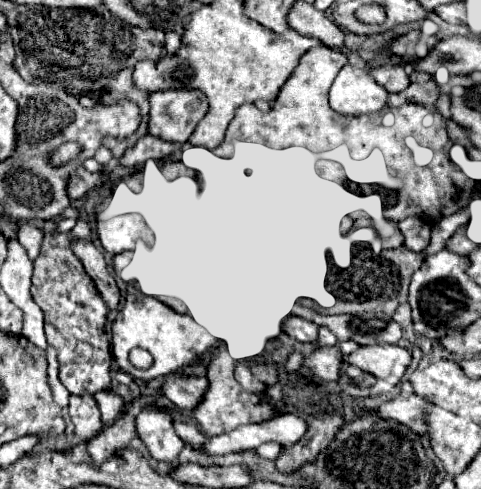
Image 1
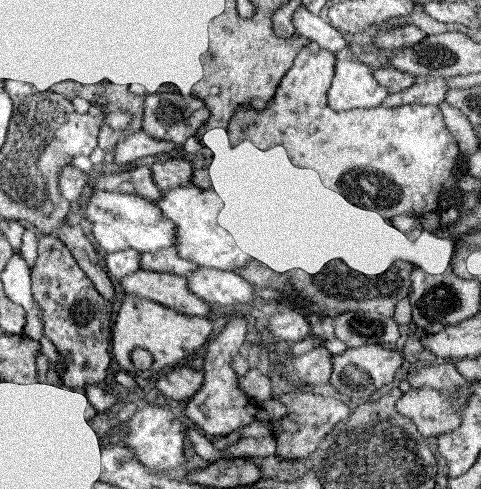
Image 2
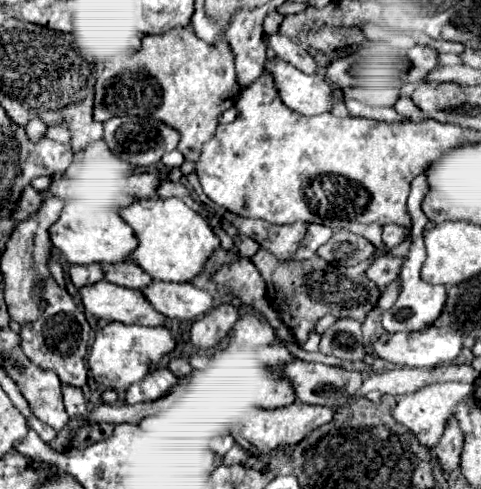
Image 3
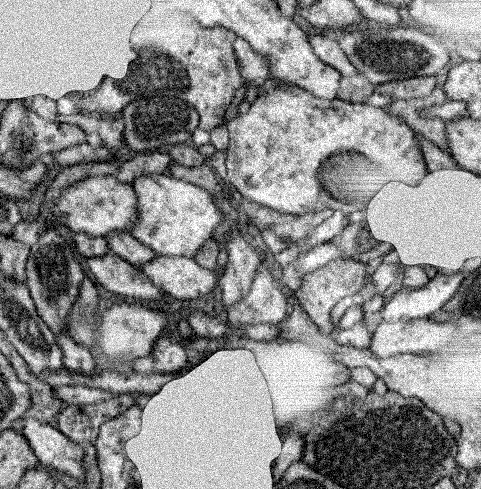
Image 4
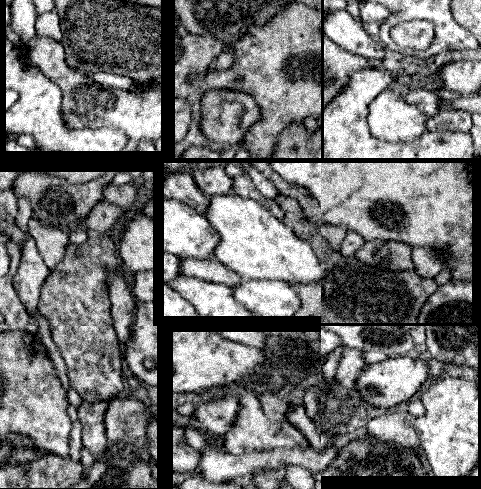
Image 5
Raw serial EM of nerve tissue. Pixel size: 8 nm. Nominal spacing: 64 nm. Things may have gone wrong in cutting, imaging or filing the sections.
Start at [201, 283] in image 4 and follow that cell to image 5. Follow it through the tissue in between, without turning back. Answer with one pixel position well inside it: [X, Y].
[266, 299]

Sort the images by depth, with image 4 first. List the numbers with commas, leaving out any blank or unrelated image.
4, 3, 2, 1, 5

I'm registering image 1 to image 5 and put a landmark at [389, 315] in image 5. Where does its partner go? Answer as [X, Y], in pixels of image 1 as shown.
[381, 292]

